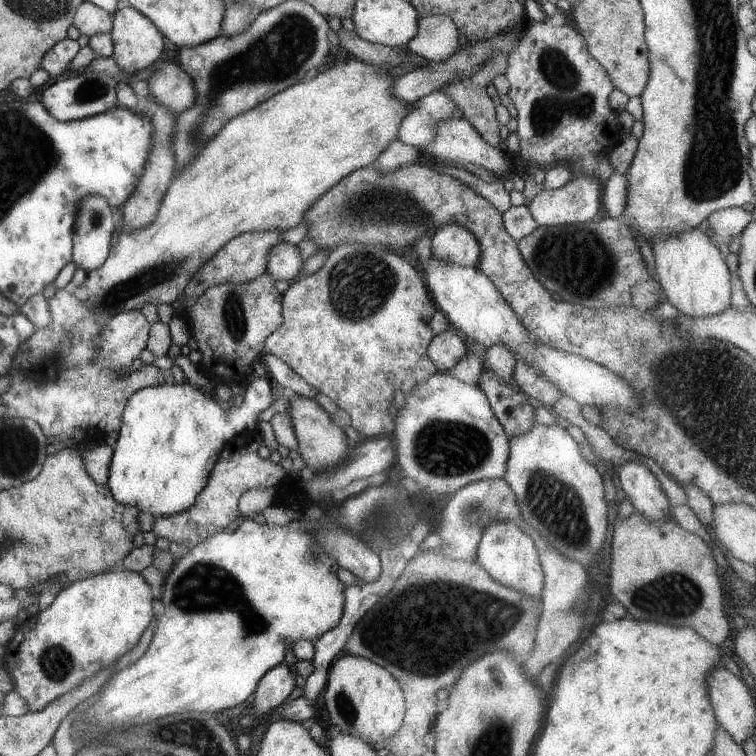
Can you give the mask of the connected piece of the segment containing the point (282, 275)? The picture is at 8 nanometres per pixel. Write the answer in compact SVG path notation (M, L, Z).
M281 241L270 249L267 273L275 281L293 282L300 275L303 267L302 263L298 247Z

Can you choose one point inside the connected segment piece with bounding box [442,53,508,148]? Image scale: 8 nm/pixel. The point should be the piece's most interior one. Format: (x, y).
(469, 94)

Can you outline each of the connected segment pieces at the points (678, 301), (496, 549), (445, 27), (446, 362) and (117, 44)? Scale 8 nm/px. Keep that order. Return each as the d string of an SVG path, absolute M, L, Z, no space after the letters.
M696 227L666 239L655 237L650 244L664 299L676 306L680 314L692 318L709 317L724 312L731 305L731 275L725 261L725 250L709 232L703 234Z
M499 521L486 527L477 548L475 562L490 574L492 580L536 599L540 603L545 574L539 552L533 538L522 532L522 529L516 527L514 523Z
M450 15L419 17L418 32L404 48L429 62L442 62L459 50L464 39Z
M448 328L432 337L427 355L438 371L449 371L468 352L456 329Z
M122 4L113 14L113 27L111 30L113 42L113 57L116 64L128 75L138 74L140 70L150 67L158 61L164 50L164 35L159 28L128 4Z

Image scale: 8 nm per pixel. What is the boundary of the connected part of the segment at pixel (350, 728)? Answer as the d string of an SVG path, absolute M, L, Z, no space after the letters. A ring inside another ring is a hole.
M346 653L329 668L324 704L332 724L341 733L358 737L376 749L398 732L407 709L402 687L390 672L367 658Z

